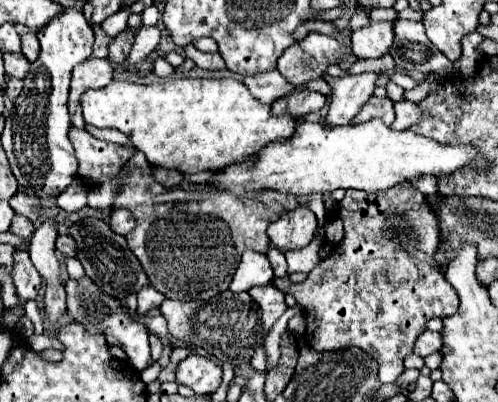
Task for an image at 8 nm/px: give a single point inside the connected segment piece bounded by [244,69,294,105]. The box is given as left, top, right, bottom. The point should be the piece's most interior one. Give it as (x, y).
(267, 87)

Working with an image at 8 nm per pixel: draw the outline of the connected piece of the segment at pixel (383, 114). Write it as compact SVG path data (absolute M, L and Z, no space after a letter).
M370 97L366 105L360 109L360 113L354 117L354 123L366 123L374 117L380 117L386 125L392 125L394 121L394 103L390 99Z

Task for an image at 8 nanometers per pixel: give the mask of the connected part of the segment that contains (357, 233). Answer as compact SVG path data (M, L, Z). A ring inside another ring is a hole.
M410 183L394 185L384 193L346 191L338 203L338 217L344 221L344 239L320 265L306 277L304 283L290 283L288 277L272 281L284 293L296 297L308 321L306 341L316 351L338 351L360 347L378 363L378 381L394 383L404 371L404 357L412 353L414 341L426 331L426 321L432 317L448 317L456 313L459 297L444 273L434 267L434 251L438 249L436 215L426 203L426 197Z

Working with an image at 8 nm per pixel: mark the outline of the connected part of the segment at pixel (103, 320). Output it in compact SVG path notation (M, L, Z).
M82 277L82 279L66 279L64 281L64 289L66 289L66 295L68 295L68 315L74 323L80 323L88 333L94 333L100 331L108 345L116 345L120 347L130 363L138 369L138 371L144 371L148 365L150 365L150 345L148 345L148 329L134 321L128 311L122 307L122 303L118 299L114 299L112 295L104 293L90 277Z

